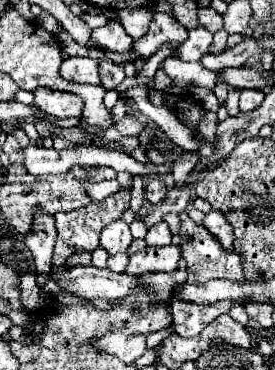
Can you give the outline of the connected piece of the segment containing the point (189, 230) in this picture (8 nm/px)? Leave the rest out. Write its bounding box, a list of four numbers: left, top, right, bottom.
[179,211,243,283]

